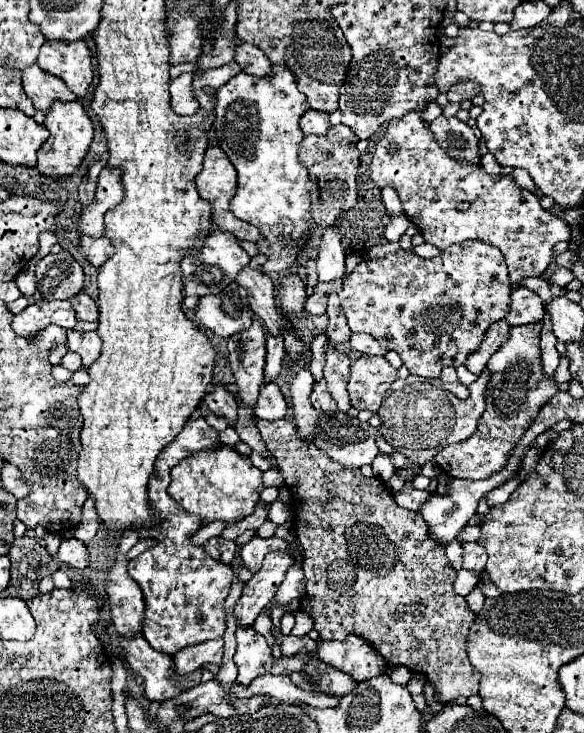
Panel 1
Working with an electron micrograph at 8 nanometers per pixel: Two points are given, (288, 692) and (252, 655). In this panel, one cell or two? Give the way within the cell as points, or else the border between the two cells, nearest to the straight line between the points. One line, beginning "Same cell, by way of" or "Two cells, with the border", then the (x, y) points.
Two cells, with the border (235, 683), (247, 687), (250, 686), (259, 676), (268, 673), (274, 675), (290, 676)

